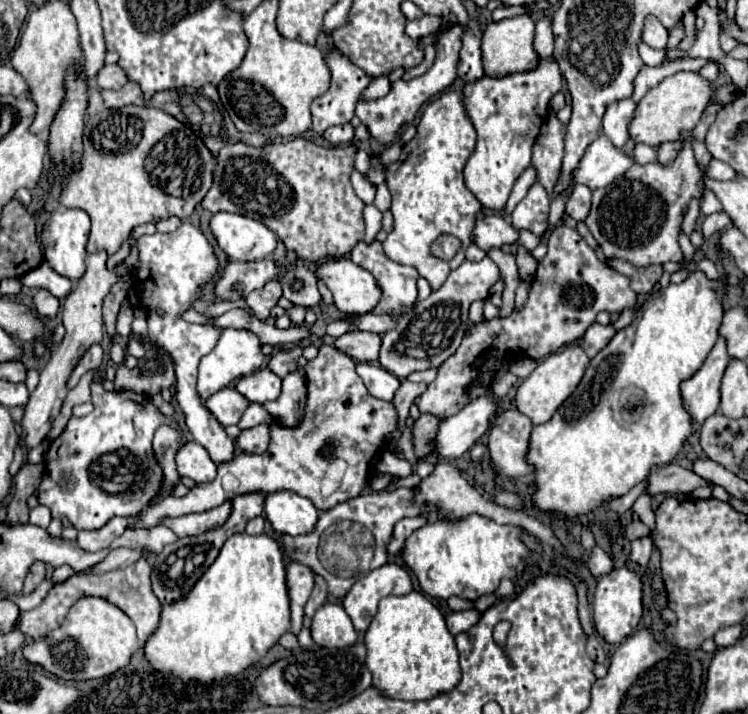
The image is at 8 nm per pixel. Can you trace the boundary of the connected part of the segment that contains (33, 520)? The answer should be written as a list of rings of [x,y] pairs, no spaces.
[[[37,505],[37,507],[31,509],[31,513],[29,513],[29,523],[45,529],[45,527],[51,523],[51,511],[49,511],[47,507],[43,507],[43,505]]]

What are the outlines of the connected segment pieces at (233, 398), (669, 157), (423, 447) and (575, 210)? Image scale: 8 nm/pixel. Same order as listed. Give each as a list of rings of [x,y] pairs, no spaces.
[[[225,387],[219,393],[211,395],[205,401],[205,405],[217,417],[217,421],[223,427],[229,427],[229,425],[237,425],[239,423],[241,415],[249,407],[249,401],[241,393],[237,393],[233,387]]]
[[[669,141],[669,143],[663,143],[659,149],[657,149],[657,155],[659,155],[659,163],[671,163],[679,149],[683,149],[683,141]]]
[[[421,415],[415,421],[413,427],[413,445],[415,445],[415,453],[419,457],[429,457],[435,449],[435,437],[439,431],[439,421],[437,417],[431,415]]]
[[[575,185],[567,201],[565,213],[575,221],[583,221],[589,215],[589,209],[591,209],[591,189],[587,189],[587,185]]]

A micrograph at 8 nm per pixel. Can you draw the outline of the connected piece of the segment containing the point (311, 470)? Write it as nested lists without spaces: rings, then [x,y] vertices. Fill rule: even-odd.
[[[321,345],[319,355],[305,367],[307,371],[307,405],[305,417],[297,427],[271,427],[271,443],[265,453],[242,452],[229,463],[221,463],[215,481],[195,485],[185,497],[167,495],[159,503],[143,511],[129,529],[151,529],[161,525],[165,517],[181,517],[189,513],[209,511],[223,501],[231,501],[245,493],[271,495],[277,491],[295,491],[315,503],[319,511],[327,511],[343,501],[357,497],[371,481],[371,461],[383,451],[385,437],[399,427],[397,409],[389,401],[379,401],[367,393],[363,379],[355,373],[355,361],[335,349],[333,345]],[[341,455],[347,469],[341,477],[341,485],[331,493],[321,493],[321,479],[327,473],[329,463]]]

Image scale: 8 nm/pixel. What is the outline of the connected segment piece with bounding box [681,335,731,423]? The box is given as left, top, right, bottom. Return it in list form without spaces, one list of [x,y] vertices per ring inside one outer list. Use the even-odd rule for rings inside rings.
[[[719,335],[715,347],[707,355],[701,369],[681,385],[681,395],[687,411],[699,423],[717,413],[719,409],[719,385],[721,377],[729,365],[731,357],[727,353],[727,345]]]

